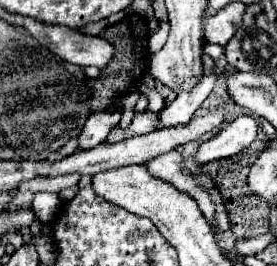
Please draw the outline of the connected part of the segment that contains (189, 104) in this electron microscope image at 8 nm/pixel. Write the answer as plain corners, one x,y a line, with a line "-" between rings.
202,38
202,74
196,82
196,86
192,90
186,90
186,92
180,92
178,98
162,108
160,112
160,120
162,120
162,126
178,126
178,124
186,124
192,114
196,112
196,108
206,100
206,96
212,92
214,88
214,82
216,82
216,74
214,74
214,60
204,54
204,46
206,46
206,38

